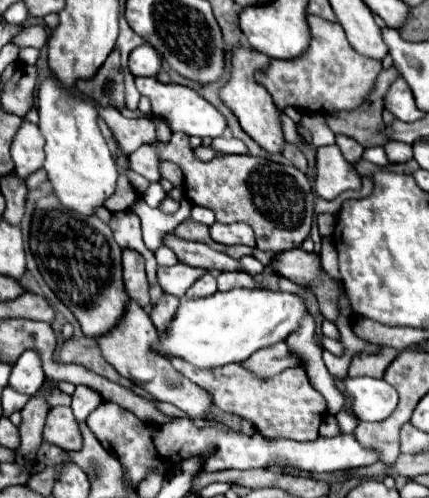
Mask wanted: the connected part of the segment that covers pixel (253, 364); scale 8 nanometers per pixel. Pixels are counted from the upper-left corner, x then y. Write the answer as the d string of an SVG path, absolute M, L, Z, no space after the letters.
M275 343L273 347L265 347L265 349L257 351L253 355L253 359L247 359L243 365L261 377L273 377L273 375L285 371L285 367L303 367L303 363L301 363L301 359L297 359L297 355L295 357L289 355L287 343Z

